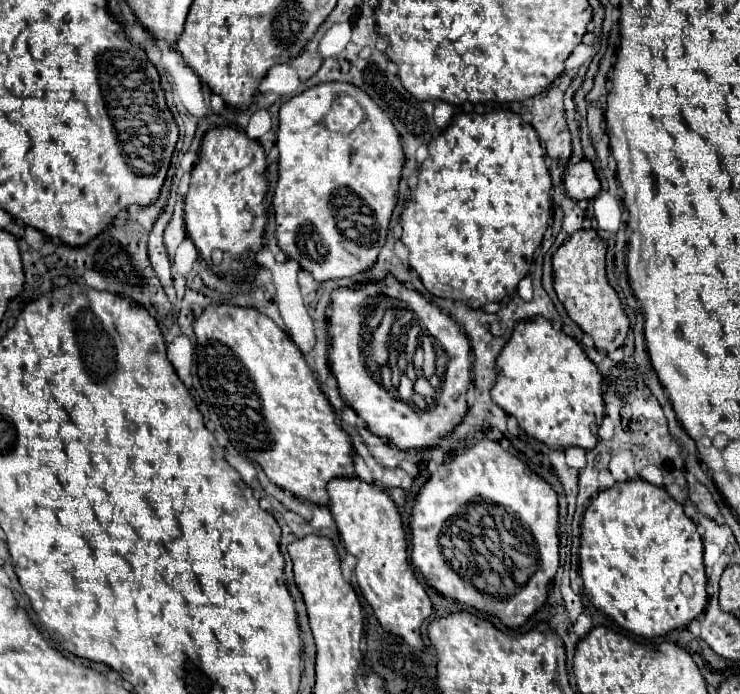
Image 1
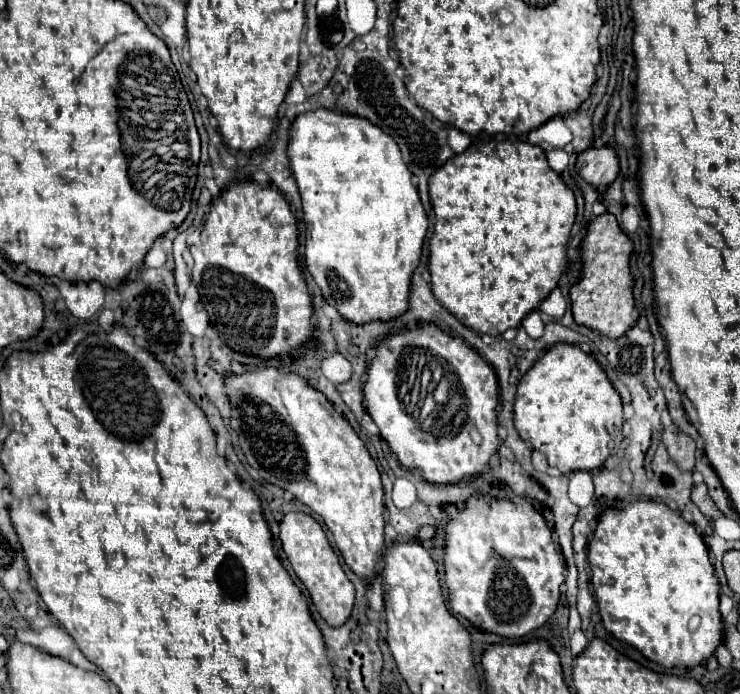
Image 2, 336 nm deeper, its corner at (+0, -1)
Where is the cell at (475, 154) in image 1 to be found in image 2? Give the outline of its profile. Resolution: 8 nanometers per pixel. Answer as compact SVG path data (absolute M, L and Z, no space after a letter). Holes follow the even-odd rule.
M476 141L472 143L462 155L454 155L428 179L428 191L430 191L430 201L436 217L436 227L434 227L434 237L430 239L430 275L432 275L432 293L434 297L466 327L476 331L478 335L494 335L500 337L506 329L516 329L520 327L522 319L530 313L536 311L538 305L550 295L550 291L558 285L560 277L568 271L568 255L566 255L566 245L570 239L570 229L576 219L576 201L574 193L568 189L568 185L562 181L562 177L550 169L546 155L540 147L530 145L528 141Z

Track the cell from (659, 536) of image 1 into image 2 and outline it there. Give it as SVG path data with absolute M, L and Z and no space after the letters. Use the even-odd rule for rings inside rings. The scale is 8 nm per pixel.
M642 499L642 501L636 501L634 505L626 505L622 511L610 507L602 513L602 517L598 521L598 527L594 531L594 537L588 545L588 561L592 565L594 597L596 597L596 603L598 603L598 609L600 609L602 623L604 623L606 631L612 633L616 639L630 643L646 659L650 659L650 661L654 661L654 663L658 663L666 669L672 669L672 667L698 667L698 665L704 665L716 653L718 645L722 643L722 615L720 615L720 609L718 609L718 579L714 575L714 567L710 563L710 557L708 557L708 547L706 547L702 535L698 535L694 525L686 523L682 519L682 515L678 515L676 511L666 507L664 503L650 501L650 499Z

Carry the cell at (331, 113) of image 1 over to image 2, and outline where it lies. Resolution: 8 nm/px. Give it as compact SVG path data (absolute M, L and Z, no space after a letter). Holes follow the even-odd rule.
M310 111L302 113L296 117L292 131L290 131L290 145L288 145L288 157L290 157L290 167L296 177L296 183L300 187L302 195L302 205L304 205L304 223L306 223L306 267L312 273L316 285L322 289L324 299L350 323L356 325L366 325L370 321L392 321L398 319L408 311L410 305L410 285L412 285L412 273L416 271L420 263L420 253L424 245L424 237L428 231L428 219L424 213L424 207L420 203L418 191L412 183L412 173L408 171L406 163L402 161L400 149L396 147L394 139L380 131L376 125L368 123L362 117L354 115L342 115L342 113L332 113L332 111Z

